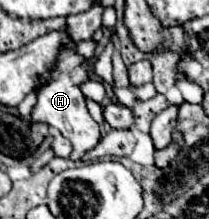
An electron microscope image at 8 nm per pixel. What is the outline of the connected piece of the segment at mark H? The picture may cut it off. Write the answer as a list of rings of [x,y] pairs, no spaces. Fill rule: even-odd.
[[[64,49],[60,51],[56,69],[50,71],[50,77],[46,79],[46,83],[40,87],[38,91],[38,103],[32,111],[32,121],[42,121],[48,123],[52,127],[56,127],[70,143],[72,143],[72,161],[82,159],[82,155],[90,149],[94,149],[100,141],[100,129],[98,123],[90,117],[86,103],[84,103],[84,95],[78,89],[80,83],[84,83],[90,77],[90,67],[86,63],[82,63],[82,57],[74,51],[74,49]]]

